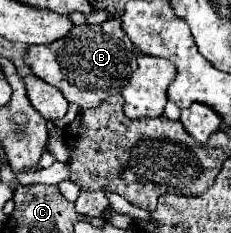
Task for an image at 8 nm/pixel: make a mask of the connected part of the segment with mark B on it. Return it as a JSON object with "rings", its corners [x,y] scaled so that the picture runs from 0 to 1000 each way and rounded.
{"rings":[[[320,107],[294,150],[208,193],[121,193],[104,270],[190,356],[234,365],[260,399],[338,459],[416,459],[459,416],[502,408],[554,356],[554,322],[589,305],[589,236],[554,219],[528,167],[468,159],[433,107]]]}

